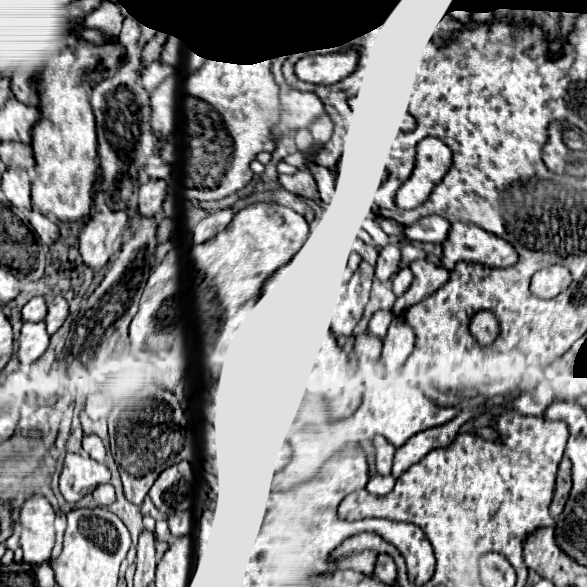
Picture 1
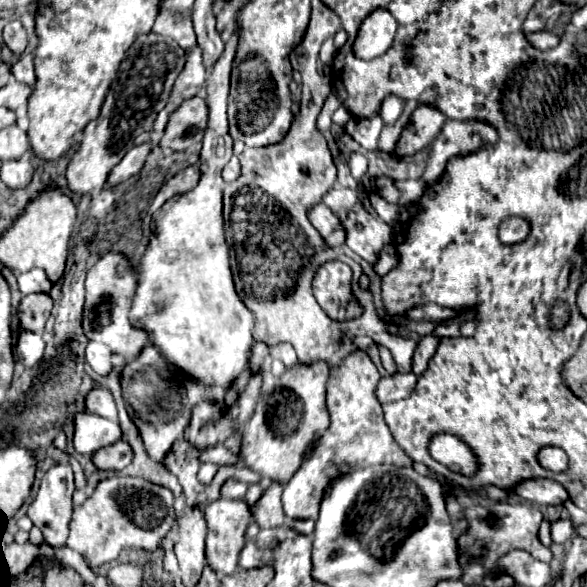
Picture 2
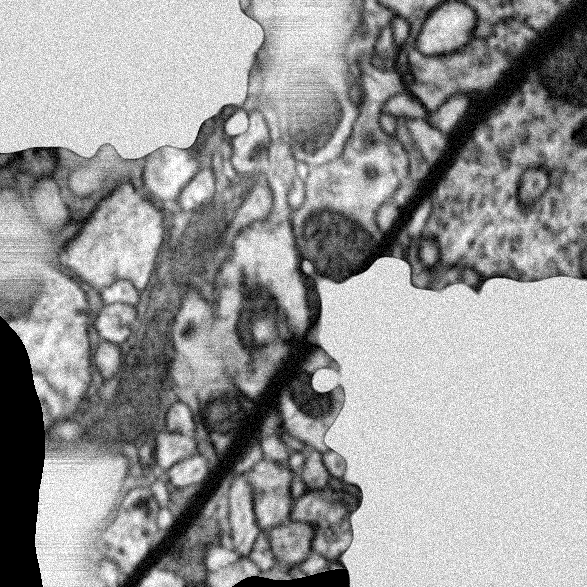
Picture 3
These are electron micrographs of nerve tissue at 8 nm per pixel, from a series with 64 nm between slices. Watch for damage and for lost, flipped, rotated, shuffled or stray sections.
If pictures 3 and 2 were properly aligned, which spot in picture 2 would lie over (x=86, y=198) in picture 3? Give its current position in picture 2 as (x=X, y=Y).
(x=12, y=187)

